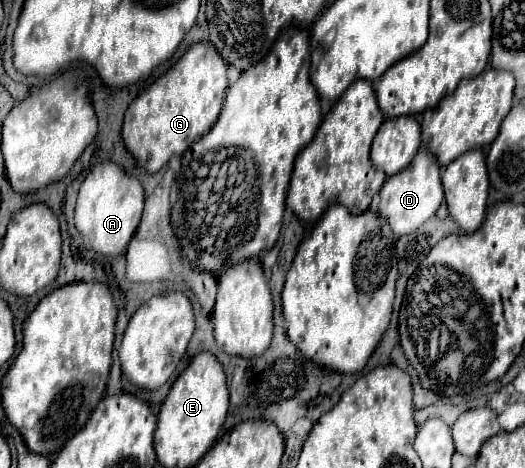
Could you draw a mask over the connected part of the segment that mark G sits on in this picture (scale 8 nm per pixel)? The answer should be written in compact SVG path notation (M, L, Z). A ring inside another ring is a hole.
M207 43L191 45L187 49L187 53L175 63L175 67L169 69L163 77L159 77L145 93L141 93L129 105L129 109L125 113L121 137L123 137L127 151L133 155L137 167L145 169L147 173L157 173L159 169L163 169L163 165L173 155L183 155L195 139L203 137L211 129L211 125L215 125L219 111L223 107L225 91L227 91L227 65L225 65L225 61L221 61L221 57L217 57L217 51L213 49L213 45L207 45Z

